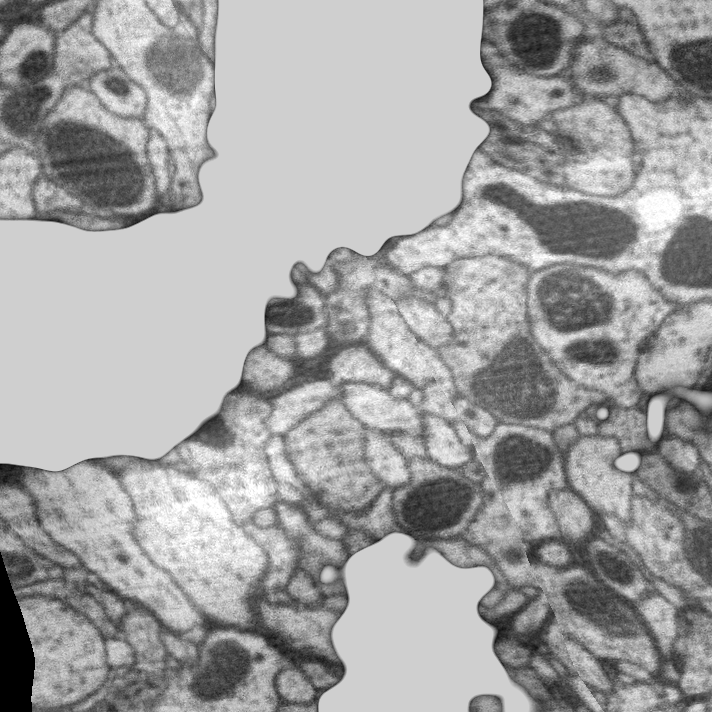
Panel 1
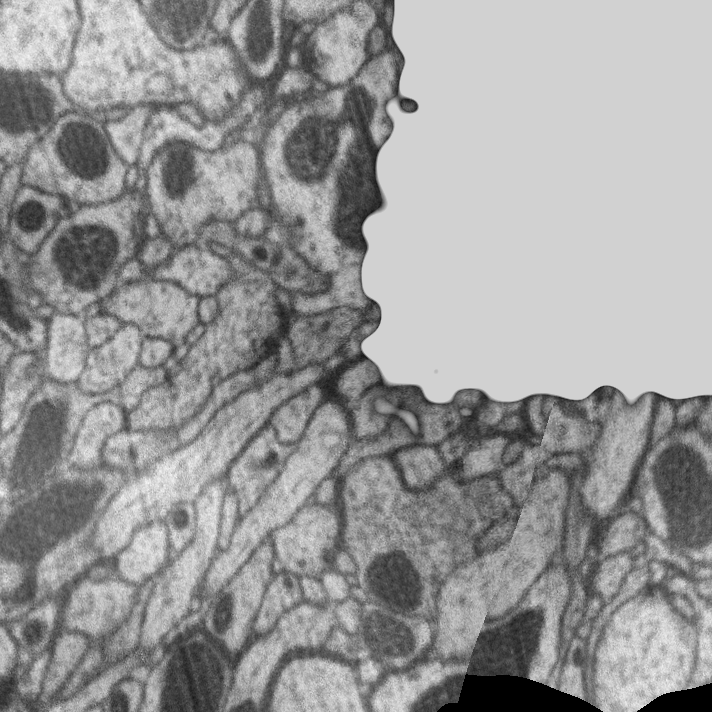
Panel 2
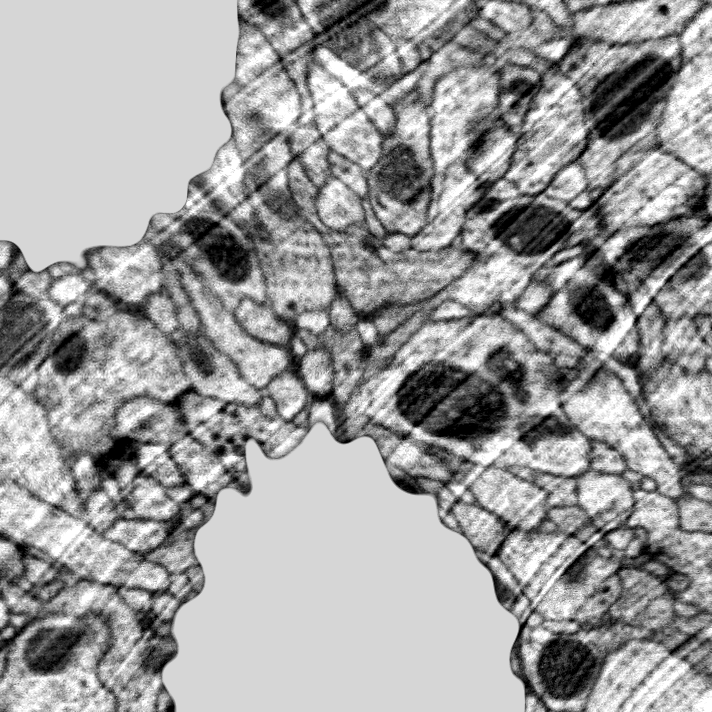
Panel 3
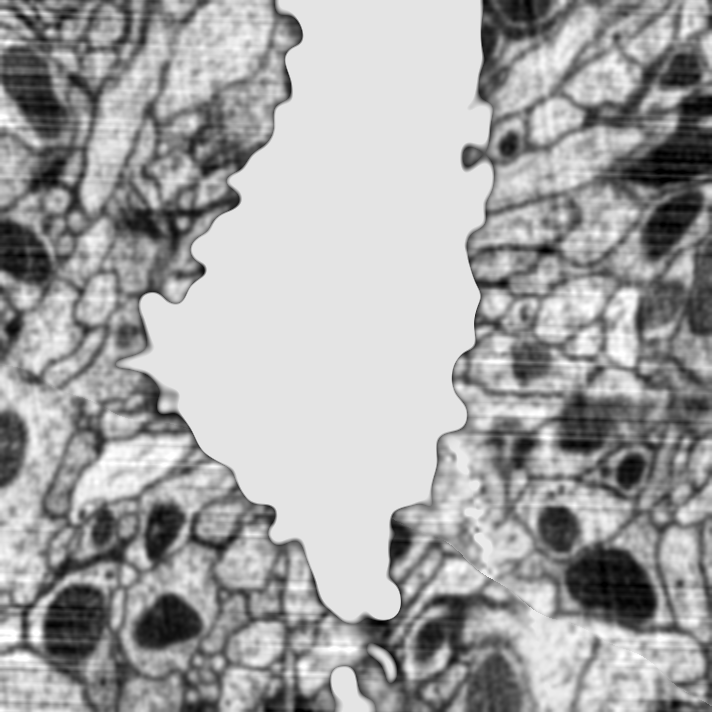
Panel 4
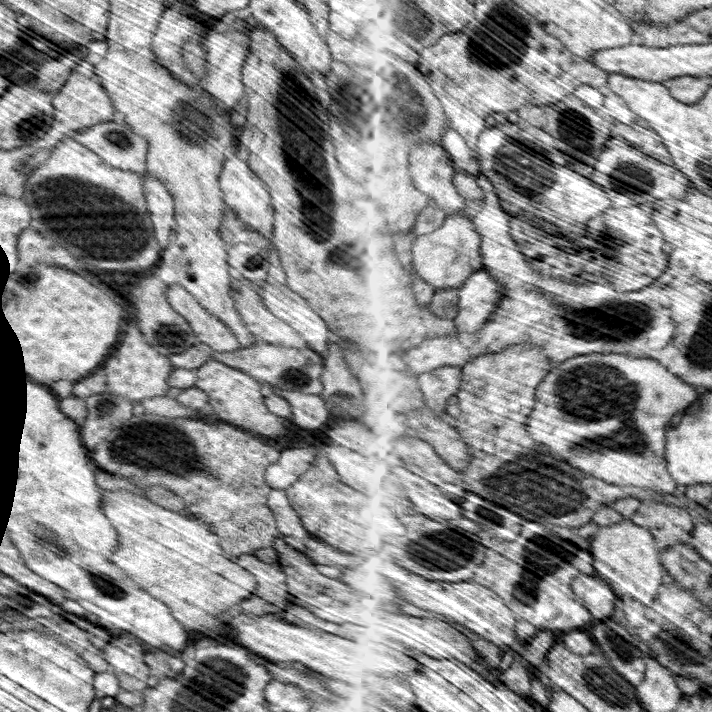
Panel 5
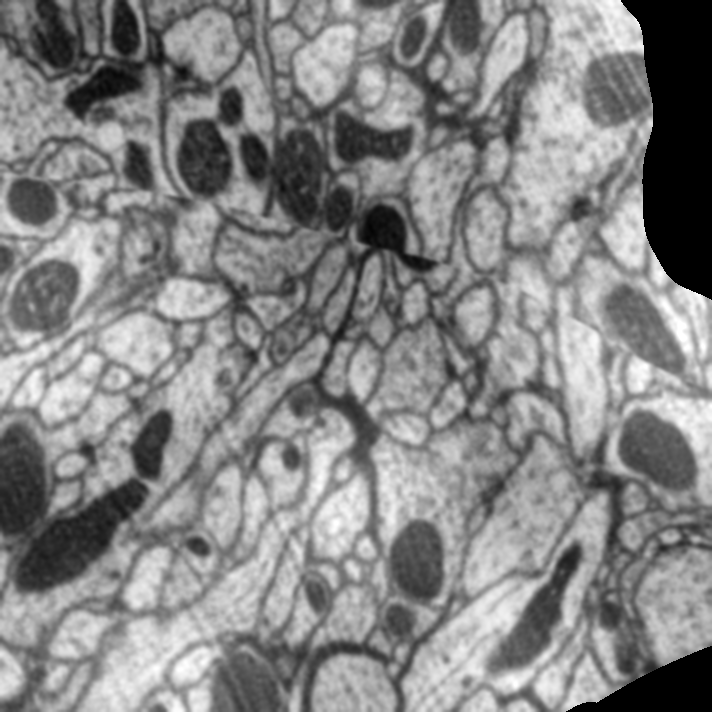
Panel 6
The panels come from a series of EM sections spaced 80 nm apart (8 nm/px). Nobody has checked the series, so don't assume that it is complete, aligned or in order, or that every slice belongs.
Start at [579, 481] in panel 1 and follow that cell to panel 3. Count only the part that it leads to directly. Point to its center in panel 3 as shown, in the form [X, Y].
[521, 503]

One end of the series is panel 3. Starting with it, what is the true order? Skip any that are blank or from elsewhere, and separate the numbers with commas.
3, 4, 2, 6, 5, 1

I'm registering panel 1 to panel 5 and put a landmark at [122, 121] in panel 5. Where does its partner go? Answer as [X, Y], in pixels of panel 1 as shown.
[116, 63]

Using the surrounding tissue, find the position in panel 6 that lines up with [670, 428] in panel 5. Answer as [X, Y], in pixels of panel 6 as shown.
[208, 81]

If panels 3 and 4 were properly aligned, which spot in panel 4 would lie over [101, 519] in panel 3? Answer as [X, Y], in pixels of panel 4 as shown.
[159, 127]

